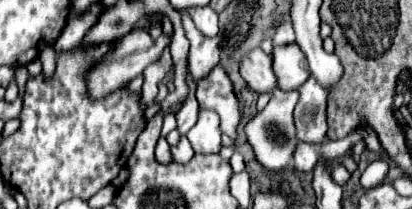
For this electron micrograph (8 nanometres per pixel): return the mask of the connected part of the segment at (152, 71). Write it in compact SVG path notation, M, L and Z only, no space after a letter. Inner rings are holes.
M164 48L160 58L156 62L152 62L148 68L144 68L144 72L142 72L142 76L144 76L142 100L150 106L146 110L146 118L150 118L150 116L154 116L158 112L158 104L154 102L154 98L158 94L158 84L168 76L172 66L174 64L172 64L172 56L170 56L170 48Z

